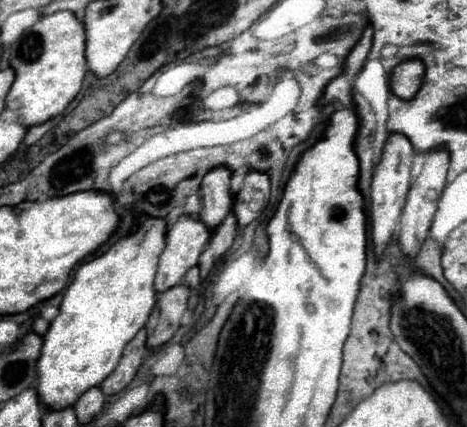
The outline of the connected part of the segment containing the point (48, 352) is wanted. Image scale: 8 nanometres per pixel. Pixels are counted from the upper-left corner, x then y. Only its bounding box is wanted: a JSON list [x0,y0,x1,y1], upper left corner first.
[37,213,167,409]

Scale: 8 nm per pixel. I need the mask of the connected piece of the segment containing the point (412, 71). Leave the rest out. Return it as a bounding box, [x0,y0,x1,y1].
[391,59,425,99]

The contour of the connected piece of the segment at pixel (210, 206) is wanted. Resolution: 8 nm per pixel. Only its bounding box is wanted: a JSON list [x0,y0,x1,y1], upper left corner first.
[199,167,233,229]

